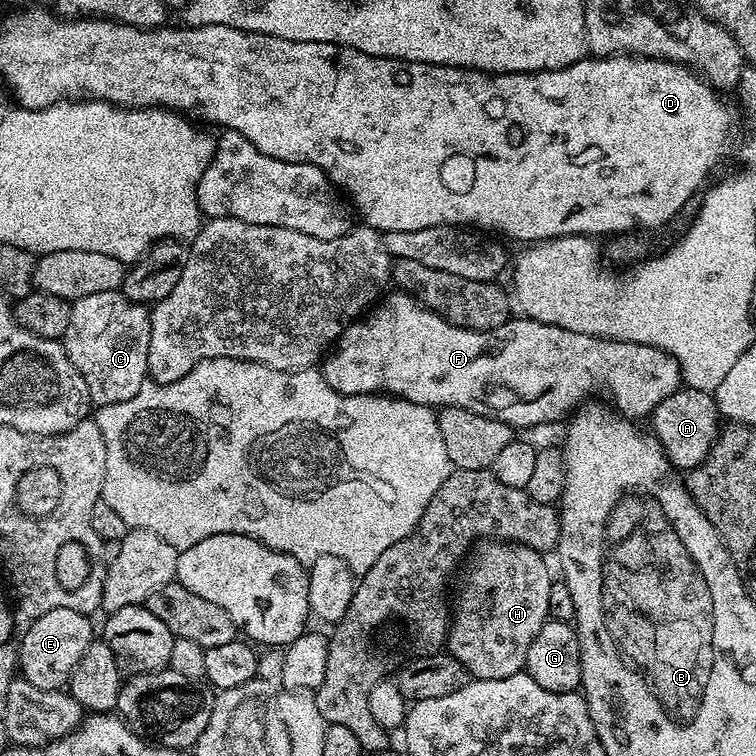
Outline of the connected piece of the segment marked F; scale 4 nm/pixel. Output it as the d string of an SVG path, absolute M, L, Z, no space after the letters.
M392 290L367 315L353 320L345 328L323 361L324 381L343 396L388 393L415 404L469 408L483 416L494 416L514 430L563 421L569 413L581 407L585 398L593 397L590 395L599 388L612 395L611 407L619 415L625 418L647 417L662 398L670 398L670 394L682 387L678 361L662 349L575 333L562 326L527 318L516 319L509 318L502 326L489 332L455 328L443 316L424 307L412 293Z

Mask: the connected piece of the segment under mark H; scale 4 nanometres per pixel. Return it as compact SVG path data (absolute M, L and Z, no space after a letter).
M495 538L481 543L471 553L467 561L468 569L467 564L463 569L465 572L464 581L460 584L460 597L456 600L456 608L454 604L450 627L446 633L447 651L465 667L469 677L493 680L510 678L525 671L524 663L530 650L530 642L538 638L538 630L542 630L542 626L550 619L550 586L554 582L554 576L548 573L548 564L544 560L547 559L530 546Z

